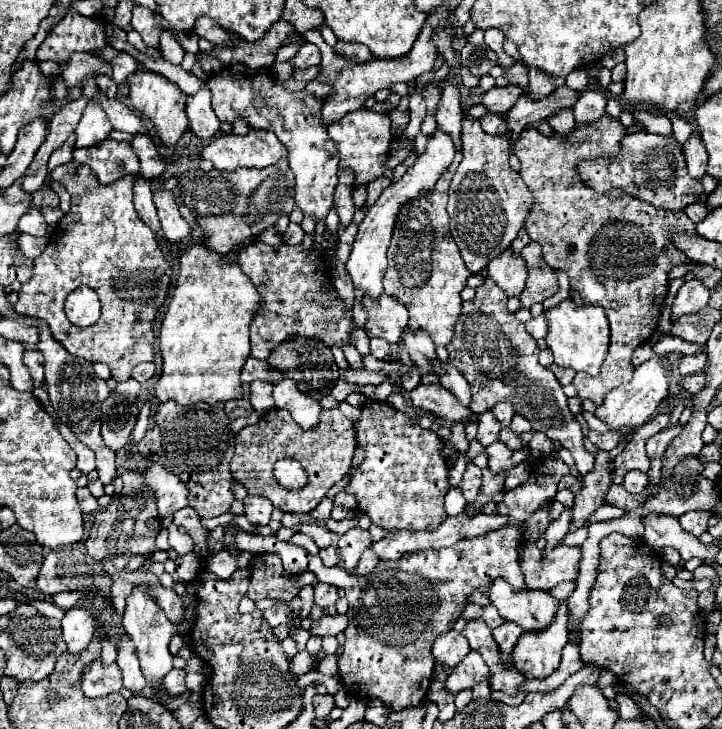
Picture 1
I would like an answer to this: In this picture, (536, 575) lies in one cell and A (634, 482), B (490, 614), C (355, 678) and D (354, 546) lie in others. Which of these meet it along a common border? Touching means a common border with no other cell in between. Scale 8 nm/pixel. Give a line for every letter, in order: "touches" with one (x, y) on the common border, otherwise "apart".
A: apart
B: apart
C: touches (519, 564)
D: apart

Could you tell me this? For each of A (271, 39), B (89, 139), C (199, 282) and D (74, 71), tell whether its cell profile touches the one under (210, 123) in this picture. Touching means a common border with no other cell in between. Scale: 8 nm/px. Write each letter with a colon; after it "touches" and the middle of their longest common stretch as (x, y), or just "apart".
A: apart
B: apart
C: apart
D: apart

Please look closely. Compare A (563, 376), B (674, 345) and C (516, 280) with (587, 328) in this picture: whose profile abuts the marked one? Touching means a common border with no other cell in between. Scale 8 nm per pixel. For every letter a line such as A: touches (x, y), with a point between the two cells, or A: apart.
A: touches (565, 367)
B: apart
C: apart

